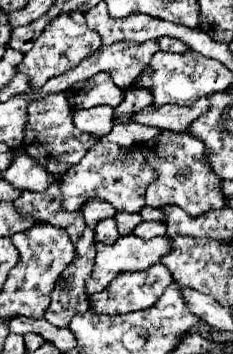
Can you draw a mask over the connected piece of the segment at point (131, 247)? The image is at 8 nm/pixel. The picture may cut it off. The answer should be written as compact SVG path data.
M121 236L117 242L113 244L103 244L103 242L97 242L97 256L95 256L95 266L93 266L93 274L85 286L87 294L93 294L93 292L101 292L105 290L105 286L109 286L109 282L113 280L115 274L119 272L133 272L133 270L147 270L149 266L161 262L161 258L165 254L169 254L173 250L171 246L171 240L167 236L157 236L157 238L151 238L151 240L143 240L143 238L137 238L137 236Z

